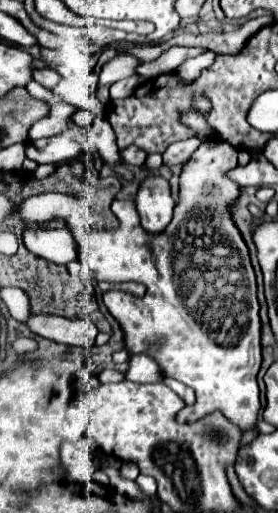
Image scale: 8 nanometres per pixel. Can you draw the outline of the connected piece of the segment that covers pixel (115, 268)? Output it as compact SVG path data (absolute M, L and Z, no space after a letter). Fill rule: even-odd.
M222 141L202 143L194 157L184 165L184 173L180 175L180 200L174 207L172 221L162 235L154 239L140 227L138 211L134 201L112 201L112 211L120 221L116 231L96 231L94 225L88 225L90 206L85 199L77 199L64 193L42 193L28 197L18 213L30 224L40 224L55 218L68 222L68 228L74 233L78 249L78 260L81 267L90 271L96 281L138 281L146 285L146 295L142 299L126 295L126 293L104 293L104 303L114 319L120 323L124 331L126 349L130 353L148 351L158 359L166 377L186 383L196 389L196 403L192 407L184 407L178 415L178 423L194 423L204 419L214 411L222 411L230 423L238 425L242 431L256 431L256 421L260 413L260 391L256 383L256 375L262 363L260 355L260 317L258 317L258 299L256 299L256 277L248 257L248 249L230 219L230 203L240 195L238 185L232 183L226 173L238 165L238 151ZM186 219L186 251L180 251L176 235Z

